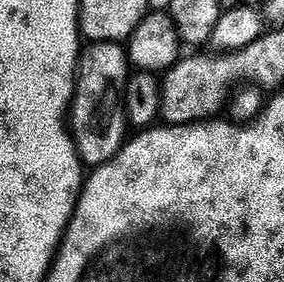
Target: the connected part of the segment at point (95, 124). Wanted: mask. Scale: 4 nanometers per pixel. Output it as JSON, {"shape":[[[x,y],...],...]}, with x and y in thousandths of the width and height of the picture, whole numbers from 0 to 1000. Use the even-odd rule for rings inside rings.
{"shape":[[[335,145],[285,177],[275,266],[261,294],[261,355],[246,362],[239,390],[239,457],[292,589],[342,592],[380,578],[451,496],[451,433],[437,383],[451,284],[444,245],[451,248],[451,188],[426,156]]]}

